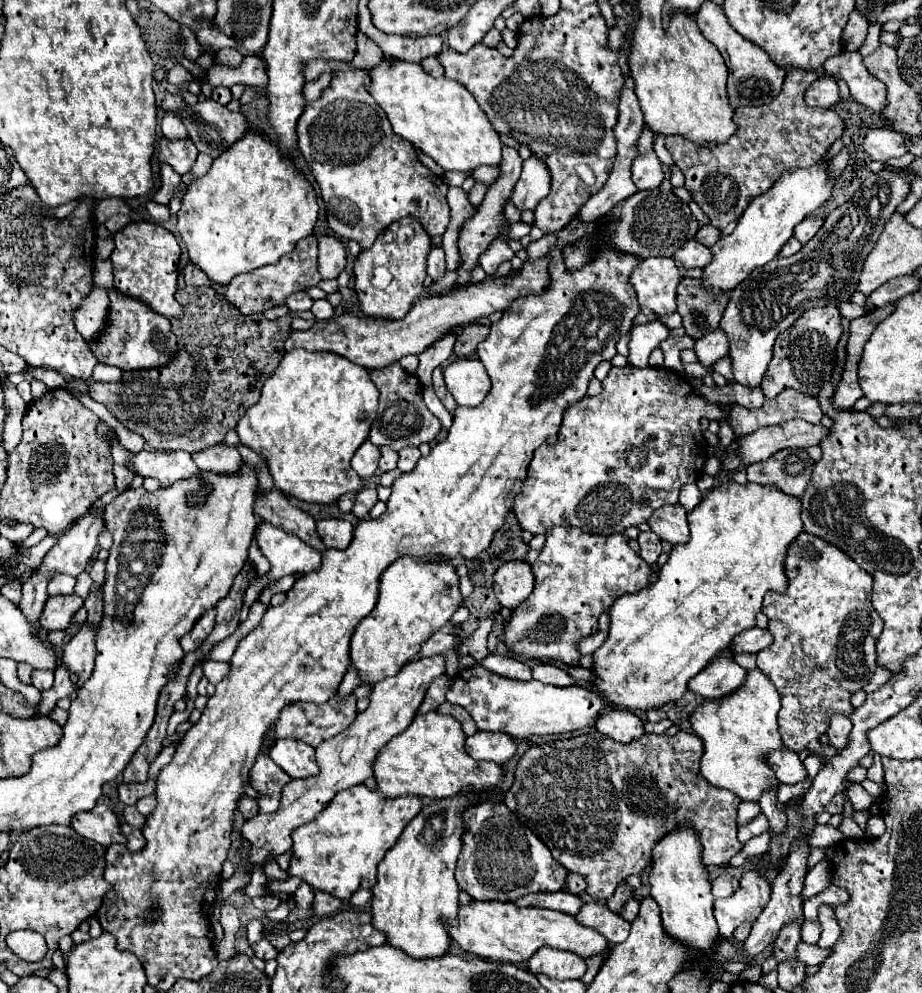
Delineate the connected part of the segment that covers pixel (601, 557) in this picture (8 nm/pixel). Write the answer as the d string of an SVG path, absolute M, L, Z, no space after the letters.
M552 527L550 531L546 531L546 543L540 551L540 557L532 563L534 591L512 611L510 619L504 625L504 645L526 661L552 659L568 667L576 667L582 657L578 643L598 631L600 613L608 611L620 595L644 589L648 585L650 571L652 569L648 567L648 563L628 547L628 539L620 533L604 537L586 533L580 527Z

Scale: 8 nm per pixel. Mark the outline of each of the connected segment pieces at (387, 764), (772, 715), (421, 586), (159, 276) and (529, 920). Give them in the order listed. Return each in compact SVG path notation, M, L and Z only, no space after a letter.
M418 713L406 731L390 739L376 755L374 777L378 791L388 797L418 795L428 799L448 799L460 795L464 789L490 791L504 779L504 769L492 761L476 761L464 749L466 735L456 719L440 713Z
M758 669L748 671L748 681L744 683L744 687L736 689L732 695L700 705L692 713L690 723L692 723L694 733L704 743L704 755L700 759L702 777L718 789L732 791L736 797L740 797L740 801L758 801L764 791L778 787L780 781L774 775L770 763L766 761L766 757L772 751L784 751L786 749L782 743L782 737L778 733L778 711L780 711L780 695L778 695L776 687L766 679L766 675L760 673Z
M412 555L398 557L382 573L374 611L362 619L358 631L354 631L354 639L350 641L350 659L360 671L360 679L374 685L380 679L396 675L404 663L418 655L418 647L450 621L460 603L460 577L450 559L422 563Z
M130 223L114 235L114 251L110 255L114 271L114 287L118 293L146 303L152 311L172 319L182 317L184 311L176 303L176 279L178 279L178 259L180 245L176 237L156 223Z
M472 901L470 905L460 907L458 927L450 927L448 933L466 953L516 965L526 963L534 951L544 945L570 951L582 959L600 955L608 949L608 941L596 929L578 923L572 915L538 907L516 907L514 903L500 901Z

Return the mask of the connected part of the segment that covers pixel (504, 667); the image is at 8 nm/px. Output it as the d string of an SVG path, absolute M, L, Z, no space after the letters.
M492 653L492 655L484 657L480 661L480 665L484 669L488 669L490 673L496 673L496 675L502 675L508 679L516 679L516 681L530 681L532 679L532 669L526 663L522 663L510 655Z

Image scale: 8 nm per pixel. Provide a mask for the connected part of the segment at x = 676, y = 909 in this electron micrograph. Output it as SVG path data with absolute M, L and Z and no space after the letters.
M692 825L676 827L656 843L650 863L650 887L652 897L660 905L666 933L698 951L710 951L718 939L718 925L712 913L714 899L710 893L708 867L702 861L700 835Z

